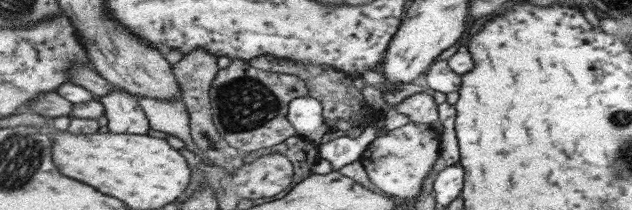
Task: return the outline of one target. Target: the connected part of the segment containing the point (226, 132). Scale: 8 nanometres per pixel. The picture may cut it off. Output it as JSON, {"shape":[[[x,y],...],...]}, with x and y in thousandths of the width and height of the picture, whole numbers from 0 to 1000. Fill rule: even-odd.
{"shape":[[[367,281],[364,314],[342,338],[329,457],[334,495],[334,576],[356,676],[383,733],[437,695],[456,648],[467,638],[454,576],[456,486],[486,452],[483,390],[459,352],[427,352],[402,333],[383,286]]]}

